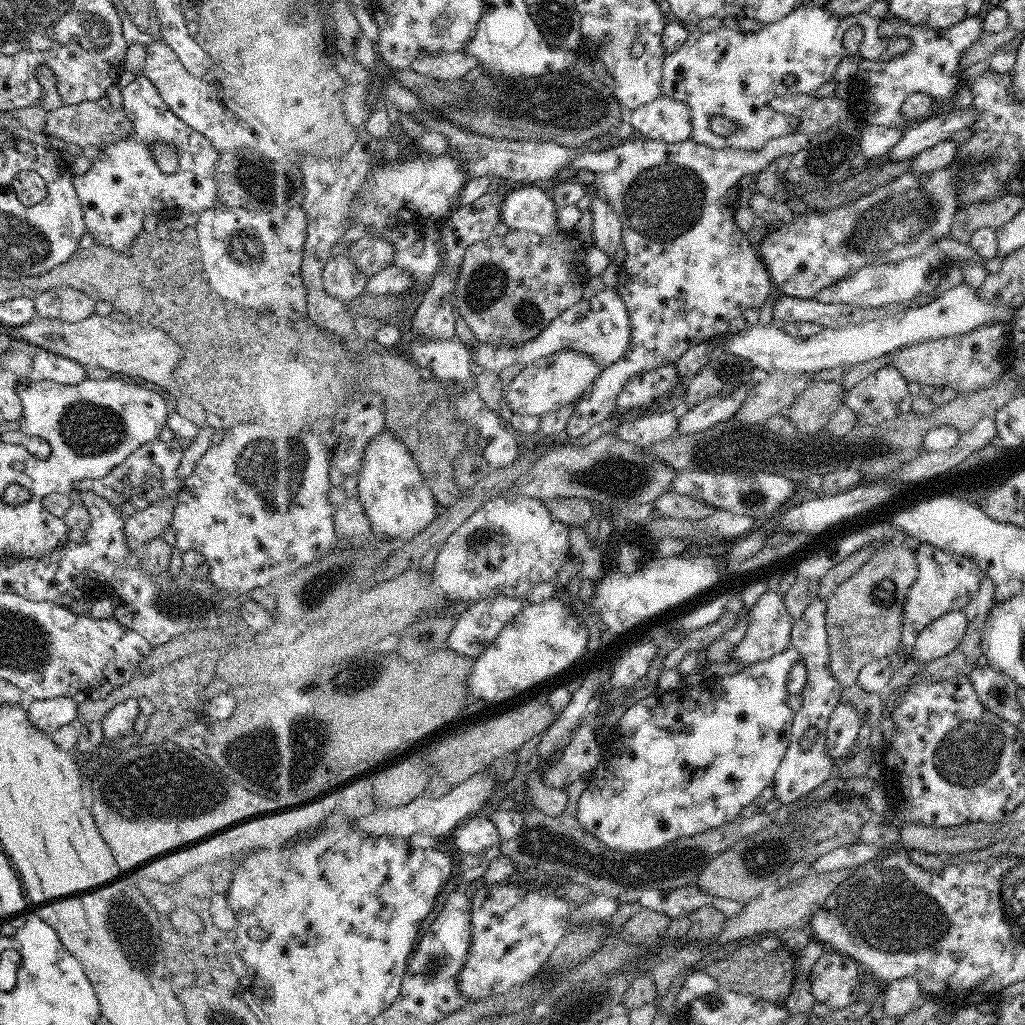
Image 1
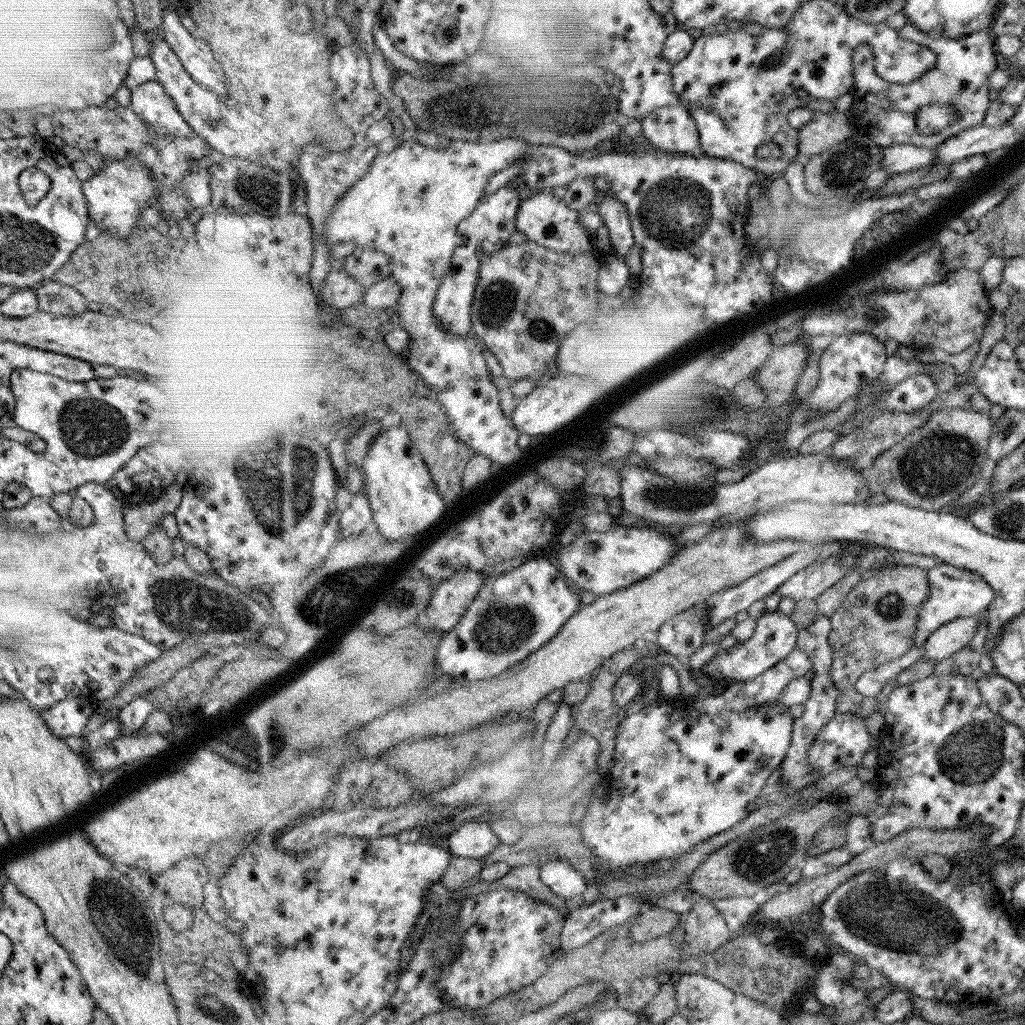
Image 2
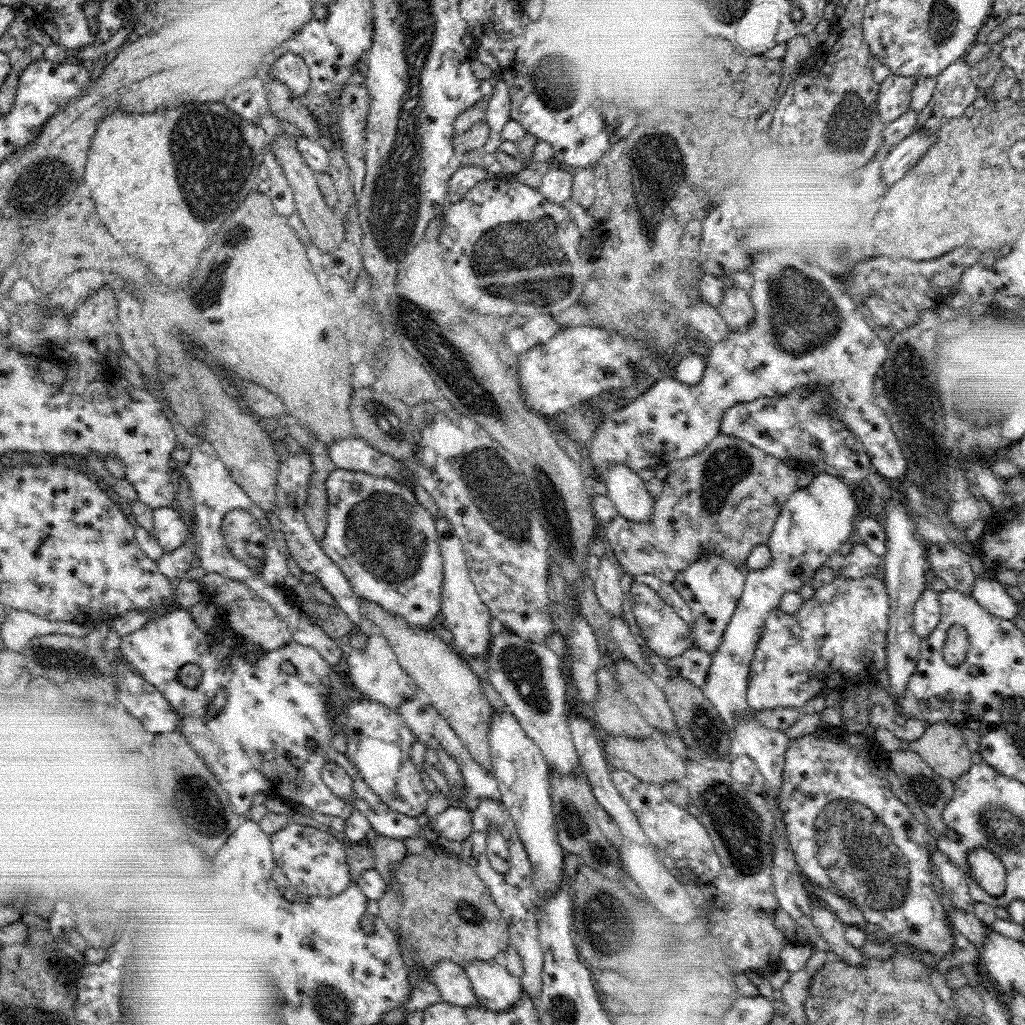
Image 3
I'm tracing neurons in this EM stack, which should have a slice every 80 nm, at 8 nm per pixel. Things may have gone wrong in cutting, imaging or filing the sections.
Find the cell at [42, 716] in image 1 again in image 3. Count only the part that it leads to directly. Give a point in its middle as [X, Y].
[288, 68]

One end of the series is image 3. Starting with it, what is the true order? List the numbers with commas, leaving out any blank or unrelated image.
3, 2, 1

